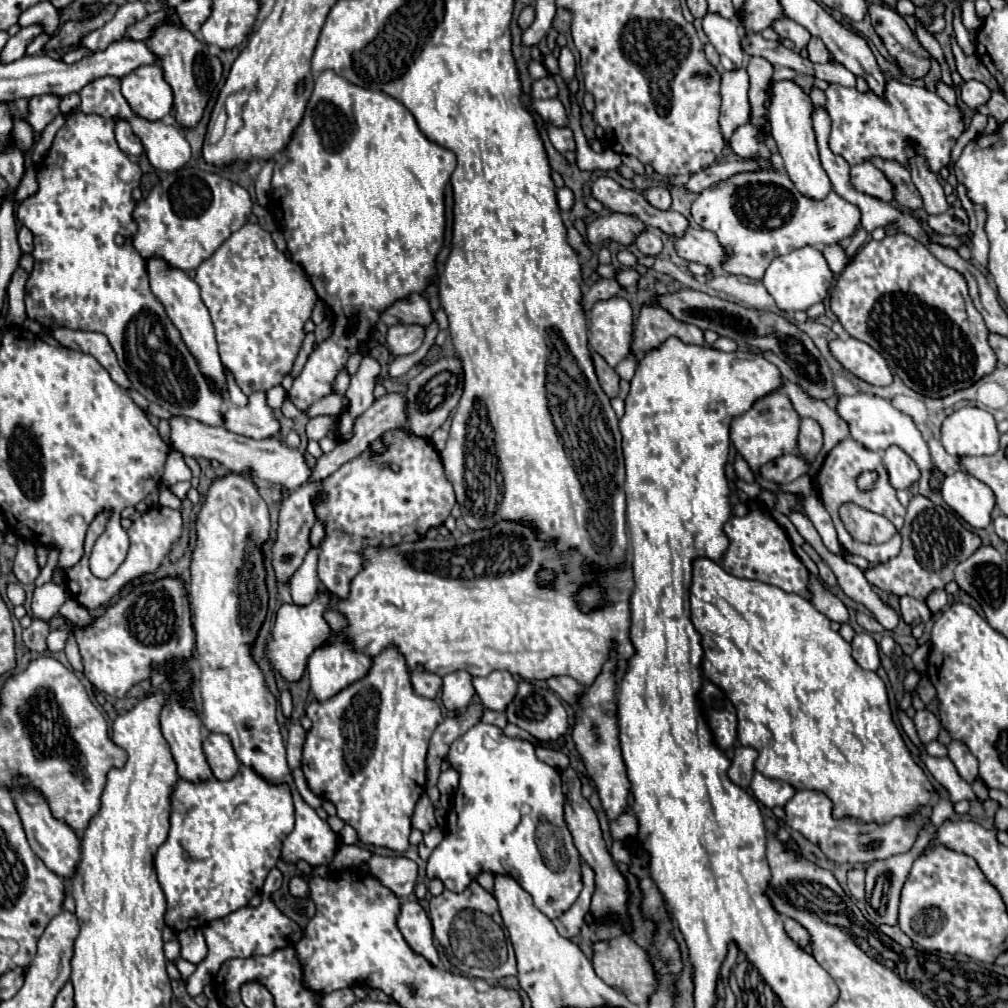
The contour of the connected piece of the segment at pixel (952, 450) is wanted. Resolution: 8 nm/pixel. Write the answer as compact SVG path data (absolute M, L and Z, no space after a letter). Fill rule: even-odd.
M966 406L942 424L942 446L950 456L990 456L998 450L996 420L990 412Z

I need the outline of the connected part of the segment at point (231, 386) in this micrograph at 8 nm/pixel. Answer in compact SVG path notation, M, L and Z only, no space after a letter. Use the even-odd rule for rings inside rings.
M224 370L224 374L226 374L226 384L228 384L228 400L232 402L232 404L236 404L236 406L242 406L242 404L246 404L246 394L238 388L238 384L234 382L234 376L232 376L232 372L230 370Z

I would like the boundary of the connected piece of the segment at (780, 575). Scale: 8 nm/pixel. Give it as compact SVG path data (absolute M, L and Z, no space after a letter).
M752 502L750 504L750 512L744 518L732 516L726 524L724 524L724 532L730 540L728 550L722 556L722 568L738 578L748 578L748 580L760 580L772 586L778 586L786 592L794 592L800 594L804 598L810 598L808 592L808 570L806 566L796 558L796 554L792 552L790 540L788 536L782 532L782 528L770 520L770 516L766 514L764 506L760 502Z

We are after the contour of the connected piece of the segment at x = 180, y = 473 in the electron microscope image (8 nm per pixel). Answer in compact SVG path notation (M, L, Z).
M170 452L168 462L166 462L166 472L164 472L164 484L172 486L180 480L190 480L190 468L184 464L184 456L178 456L178 452Z

